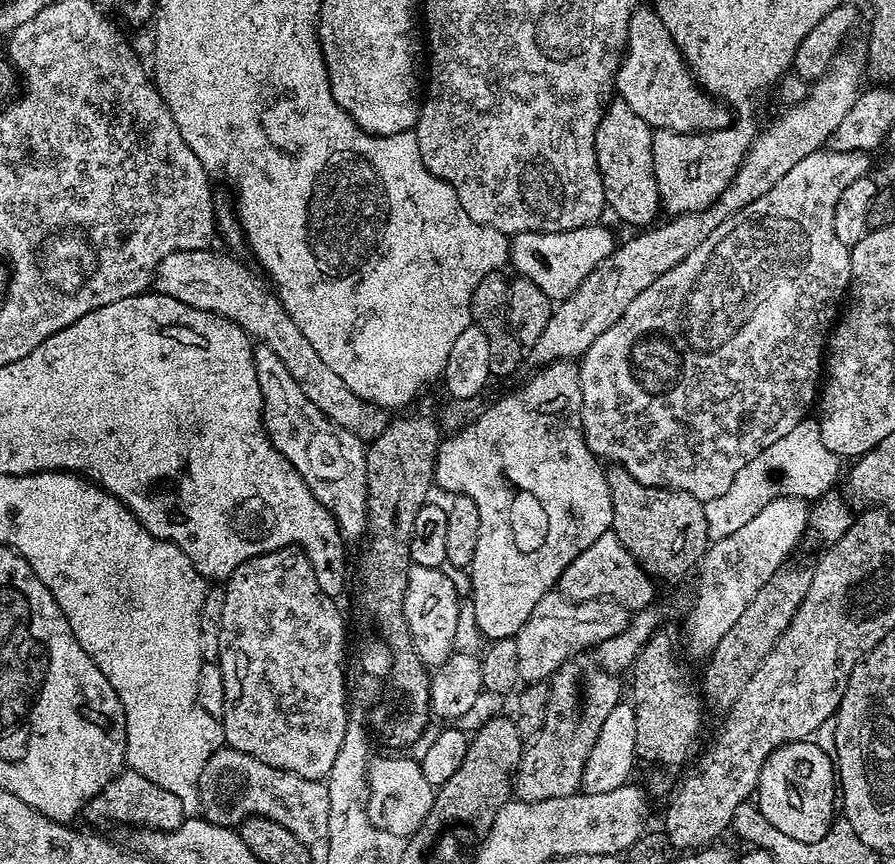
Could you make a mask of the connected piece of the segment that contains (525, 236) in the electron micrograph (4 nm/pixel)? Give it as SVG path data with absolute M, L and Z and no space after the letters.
M603 223L587 224L574 230L565 232L520 232L510 240L510 264L516 267L516 276L525 276L542 290L553 302L561 302L568 296L574 294L582 285L582 282L594 270L599 263L615 251L618 240L612 237L612 232L608 228L603 228Z

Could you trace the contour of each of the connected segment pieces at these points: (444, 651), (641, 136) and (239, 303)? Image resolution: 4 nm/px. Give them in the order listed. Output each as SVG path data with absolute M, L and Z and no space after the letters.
M412 564L404 591L404 617L412 648L429 670L442 667L457 651L456 635L460 632L460 596L456 584L444 568L431 568Z
M616 98L604 109L594 138L605 205L622 223L633 224L636 230L651 225L651 220L662 212L652 165L653 131L649 124L638 118L638 114L634 114L634 110L630 110L630 106L626 106L624 100Z
M199 248L168 254L156 268L155 291L170 298L178 298L178 302L186 302L186 306L194 306L198 310L213 312L234 321L253 341L275 345L278 313L275 291L268 289L267 292L264 289L265 281L260 281L246 265L234 257L212 251Z

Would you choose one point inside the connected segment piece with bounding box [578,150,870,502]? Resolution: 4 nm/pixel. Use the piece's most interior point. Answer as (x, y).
(724, 350)

